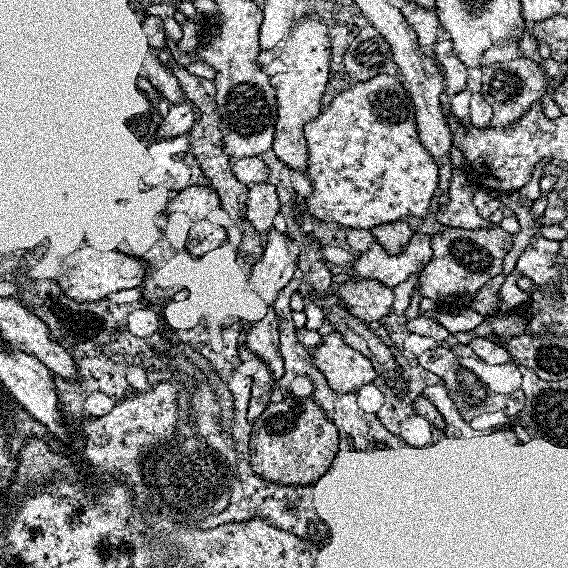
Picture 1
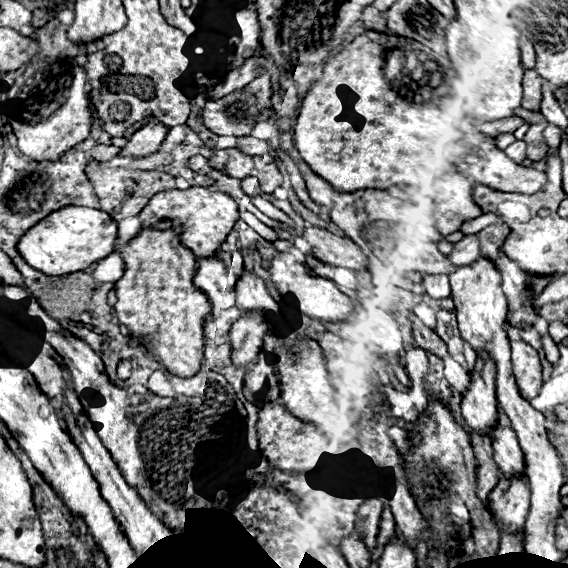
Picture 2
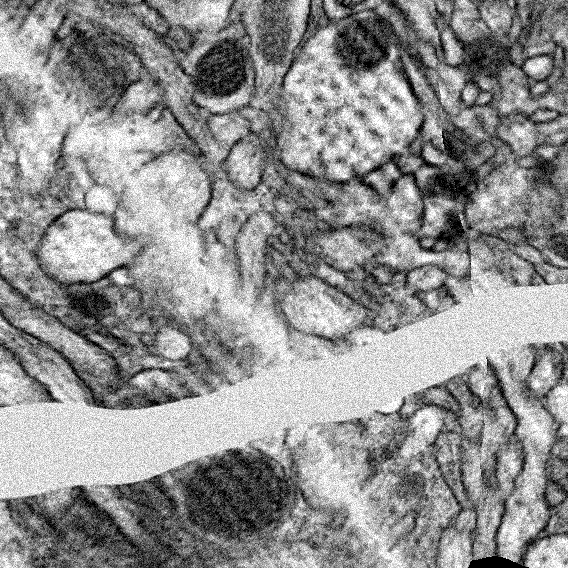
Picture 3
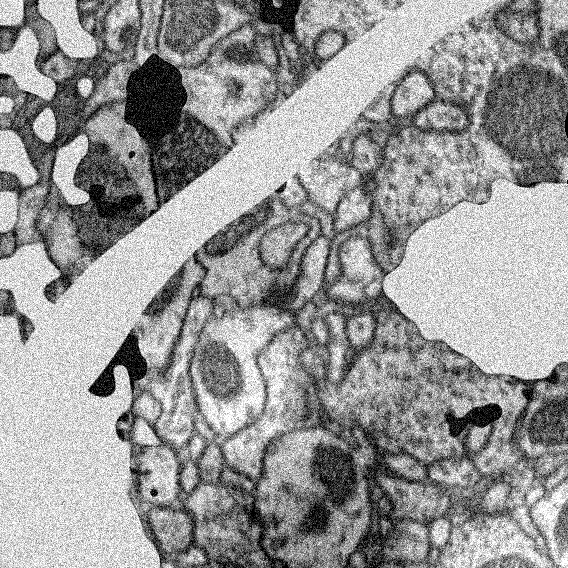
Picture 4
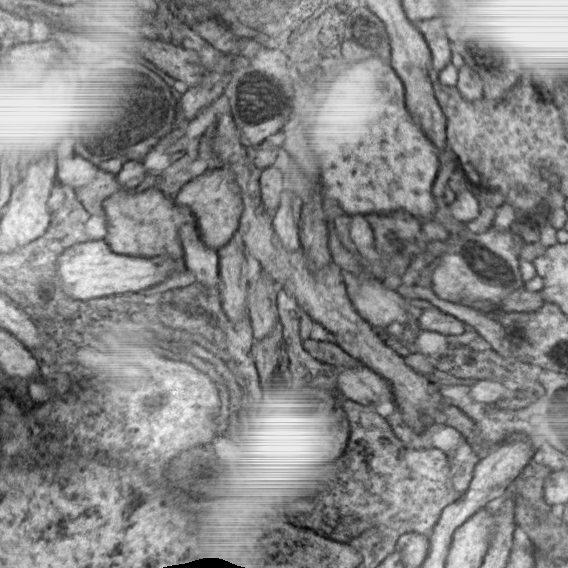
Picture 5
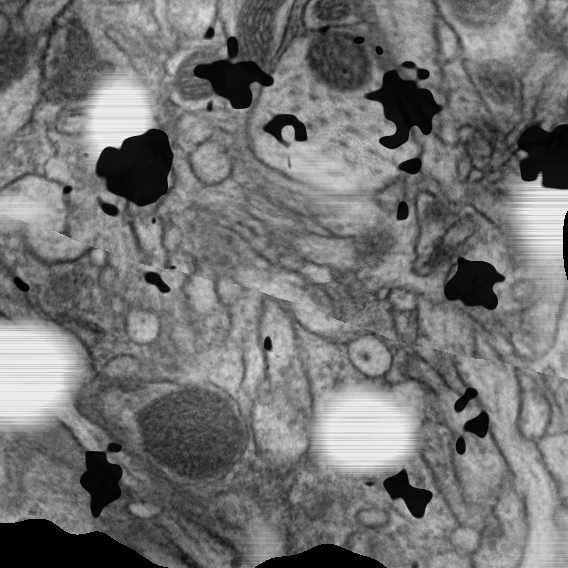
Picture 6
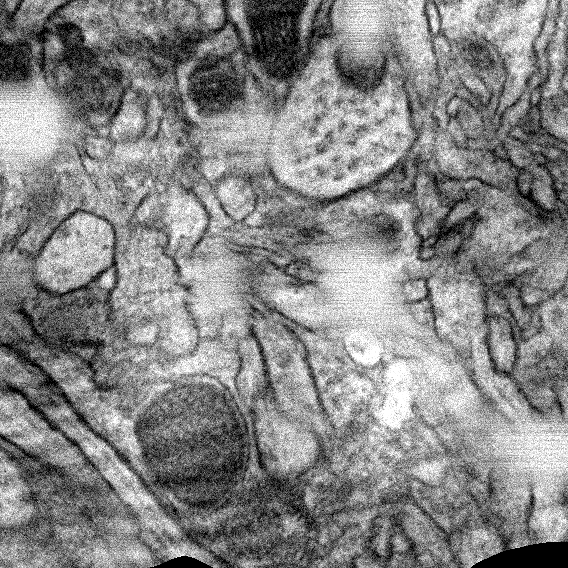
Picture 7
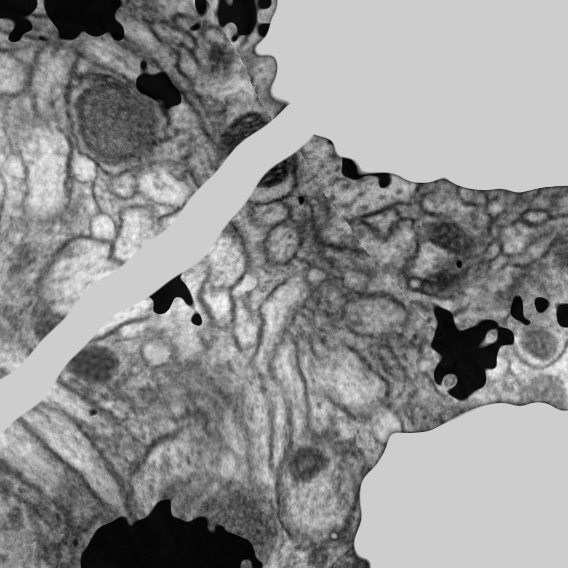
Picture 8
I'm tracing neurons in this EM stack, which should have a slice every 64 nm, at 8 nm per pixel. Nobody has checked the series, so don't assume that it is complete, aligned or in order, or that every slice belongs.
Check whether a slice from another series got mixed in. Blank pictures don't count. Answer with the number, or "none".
4

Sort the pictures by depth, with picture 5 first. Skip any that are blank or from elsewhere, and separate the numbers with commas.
5, 1, 8, 3, 6, 7, 2

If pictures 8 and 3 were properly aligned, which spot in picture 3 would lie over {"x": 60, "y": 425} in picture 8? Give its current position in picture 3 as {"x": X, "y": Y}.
{"x": 40, "y": 350}

